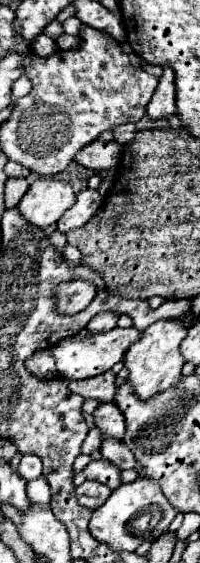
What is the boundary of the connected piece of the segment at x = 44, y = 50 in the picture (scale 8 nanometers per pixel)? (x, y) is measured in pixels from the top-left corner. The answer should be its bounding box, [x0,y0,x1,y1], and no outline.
[31,35,57,57]

